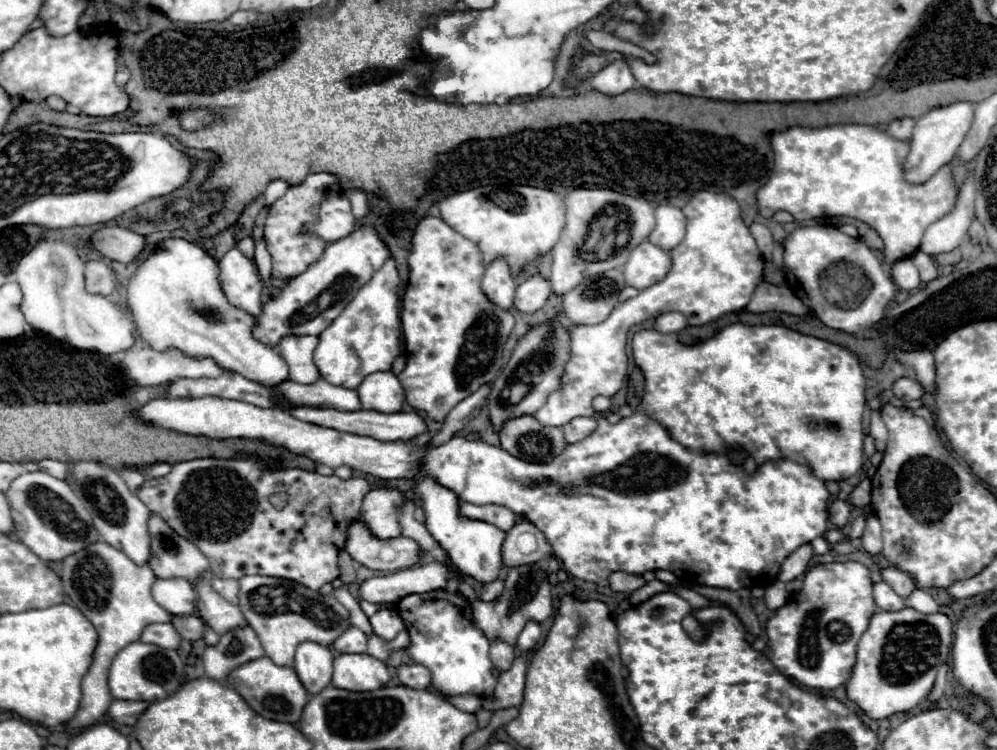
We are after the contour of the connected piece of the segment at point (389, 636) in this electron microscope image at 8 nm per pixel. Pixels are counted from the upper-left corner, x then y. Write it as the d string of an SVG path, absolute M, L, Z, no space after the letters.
M378 610L372 618L370 624L374 628L374 634L380 636L382 640L394 640L398 632L402 632L406 626L402 622L402 618L398 616L398 612L394 610Z

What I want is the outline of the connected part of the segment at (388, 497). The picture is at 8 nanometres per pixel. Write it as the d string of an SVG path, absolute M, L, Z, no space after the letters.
M378 488L370 490L362 502L362 520L366 522L374 538L396 538L400 536L400 524L394 514L394 506L402 504L404 496L398 490Z

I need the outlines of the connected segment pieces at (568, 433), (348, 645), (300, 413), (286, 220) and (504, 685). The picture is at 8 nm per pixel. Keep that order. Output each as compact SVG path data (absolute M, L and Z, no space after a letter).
M574 418L572 422L568 422L566 426L562 426L566 442L580 442L584 440L588 434L592 434L592 430L596 430L596 418Z
M350 626L336 642L332 644L338 652L366 652L366 634Z
M296 406L296 410L286 410L290 412L294 418L300 418L304 422L312 422L318 426L326 426L326 428L334 428L340 432L350 432L350 434L358 434L358 436L370 436L382 442L408 442L414 440L422 434L428 432L424 418L418 412L396 412L396 414L384 414L384 412L376 412L376 410L356 410L356 412L342 412L342 410L334 410L334 408L314 408L314 406Z
M310 174L302 184L290 186L282 198L278 198L268 212L266 224L264 224L264 238L268 252L272 254L272 276L280 280L290 280L298 274L302 274L312 262L316 262L326 244L320 238L314 238L310 234L302 234L300 228L304 224L312 224L318 218L318 206L326 194L338 192L338 180L332 174Z
M514 660L508 672L498 676L498 684L492 696L482 700L482 708L488 712L496 712L502 708L518 708L524 700L526 686L526 660Z

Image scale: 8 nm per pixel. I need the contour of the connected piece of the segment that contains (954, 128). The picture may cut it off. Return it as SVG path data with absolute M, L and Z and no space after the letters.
M956 102L950 106L934 108L928 114L924 114L922 118L918 118L916 126L912 130L908 158L904 160L904 178L908 178L908 182L920 184L920 182L926 182L928 178L932 178L932 174L936 174L936 170L940 170L940 166L950 164L954 160L954 154L956 154L958 146L962 144L966 132L970 130L972 114L974 114L974 104Z

